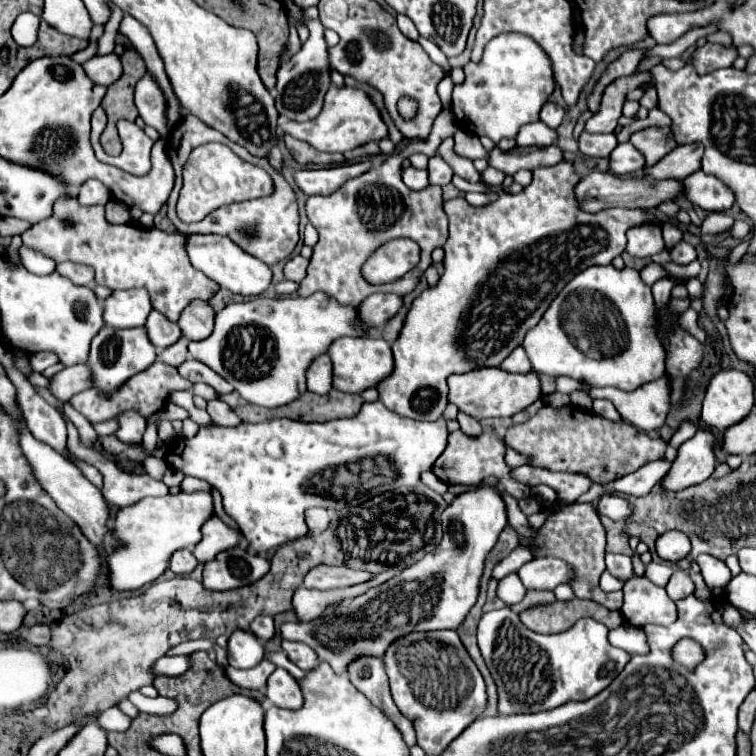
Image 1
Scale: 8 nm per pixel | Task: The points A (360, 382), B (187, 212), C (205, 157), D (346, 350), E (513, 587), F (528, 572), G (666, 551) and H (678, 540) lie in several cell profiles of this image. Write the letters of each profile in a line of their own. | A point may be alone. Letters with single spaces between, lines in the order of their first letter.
A D
B C
E
F
G H

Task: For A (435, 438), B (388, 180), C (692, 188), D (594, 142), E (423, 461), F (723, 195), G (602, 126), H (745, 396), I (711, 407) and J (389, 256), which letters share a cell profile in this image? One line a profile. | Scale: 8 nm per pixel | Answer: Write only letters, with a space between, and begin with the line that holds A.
A E
B
C F
D
G
H I
J

